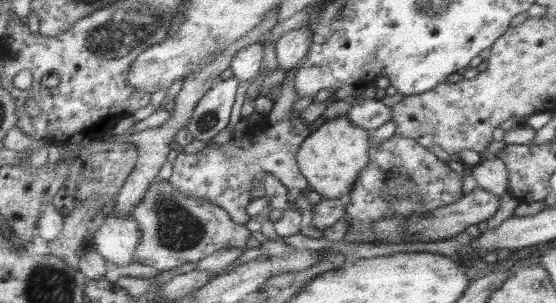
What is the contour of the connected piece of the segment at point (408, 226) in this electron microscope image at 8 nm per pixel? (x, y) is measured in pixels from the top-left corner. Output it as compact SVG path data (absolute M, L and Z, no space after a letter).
M476 187L454 203L439 207L439 209L433 210L431 213L425 213L425 215L414 216L413 219L405 219L404 222L399 219L374 221L372 231L374 231L376 237L384 237L384 241L396 241L394 235L401 234L401 238L403 238L405 233L412 235L414 239L421 242L442 241L456 236L468 225L475 225L479 221L487 221L499 208L499 200L499 197Z

